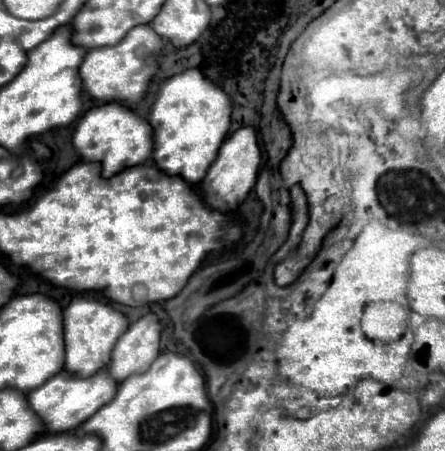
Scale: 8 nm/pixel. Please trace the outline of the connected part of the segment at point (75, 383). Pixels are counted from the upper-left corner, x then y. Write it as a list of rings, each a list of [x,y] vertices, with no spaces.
[[[101,369],[99,373],[87,379],[71,377],[69,373],[61,371],[39,389],[29,391],[27,401],[31,401],[31,409],[43,421],[45,433],[65,433],[77,429],[83,421],[87,421],[93,413],[97,413],[103,405],[107,405],[115,397],[115,391],[117,391],[117,383],[111,381],[107,369]]]

